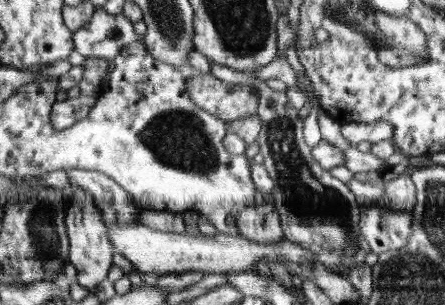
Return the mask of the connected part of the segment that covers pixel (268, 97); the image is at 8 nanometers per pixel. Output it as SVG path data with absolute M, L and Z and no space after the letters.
M209 61L209 65L211 74L219 80L249 84L258 89L258 116L263 129L257 140L265 158L262 164L274 183L271 194L286 239L312 251L316 261L326 268L342 265L349 269L364 263L366 255L372 251L359 225L362 204L347 184L331 176L329 170L313 160L312 148L303 140L303 120L298 110L289 105L287 94L269 88L266 81L254 78L252 72L239 71L215 61Z

